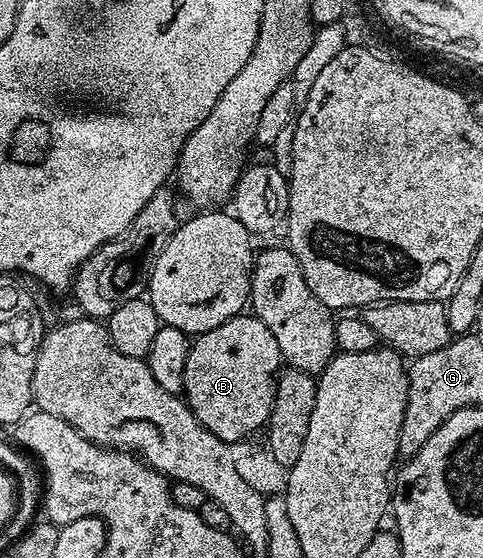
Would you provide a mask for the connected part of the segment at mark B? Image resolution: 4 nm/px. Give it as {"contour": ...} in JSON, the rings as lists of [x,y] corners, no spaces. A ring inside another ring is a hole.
{"contour":[[[237,315],[210,331],[199,334],[188,346],[182,396],[200,420],[202,427],[214,431],[218,439],[229,443],[251,438],[255,429],[263,430],[276,398],[276,379],[282,369],[278,342],[270,335],[270,327],[255,315]]]}

